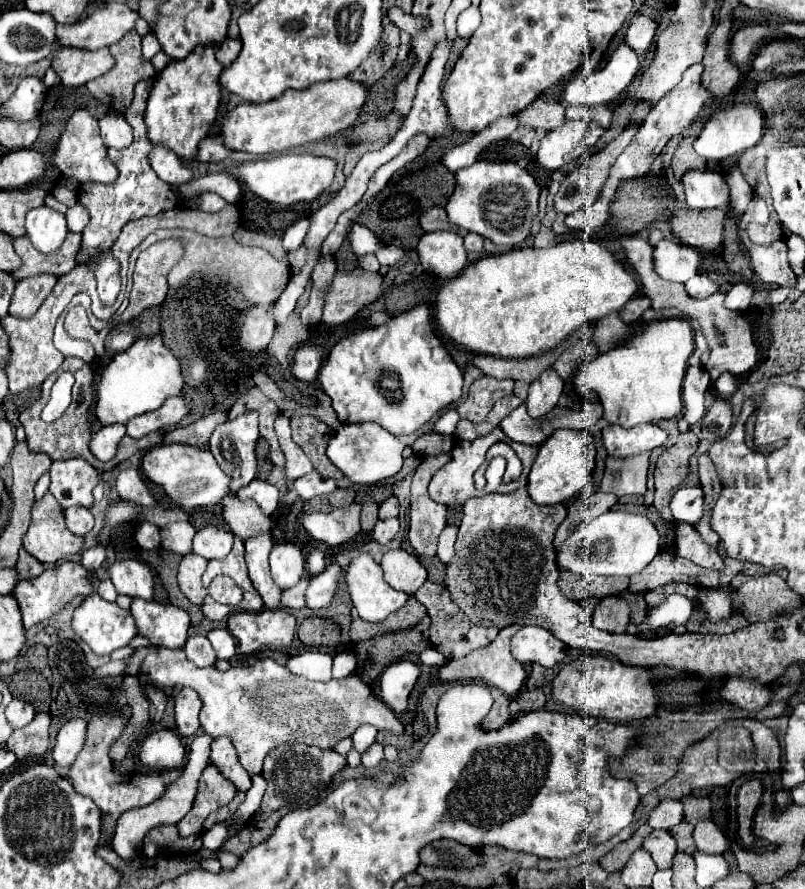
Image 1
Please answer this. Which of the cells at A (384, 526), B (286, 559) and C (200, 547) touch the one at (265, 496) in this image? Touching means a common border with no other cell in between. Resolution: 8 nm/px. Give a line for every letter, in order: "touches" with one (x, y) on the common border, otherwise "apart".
A: apart
B: apart
C: apart

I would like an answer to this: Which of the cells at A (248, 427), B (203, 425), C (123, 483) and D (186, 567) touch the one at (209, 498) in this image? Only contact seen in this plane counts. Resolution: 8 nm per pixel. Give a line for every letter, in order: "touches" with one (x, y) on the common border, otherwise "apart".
A: touches (220, 468)
B: touches (185, 444)
C: touches (142, 475)
D: apart

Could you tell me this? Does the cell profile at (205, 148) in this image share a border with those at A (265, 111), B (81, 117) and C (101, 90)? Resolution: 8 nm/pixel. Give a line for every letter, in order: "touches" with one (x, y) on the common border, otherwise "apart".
A: touches (224, 144)
B: apart
C: apart

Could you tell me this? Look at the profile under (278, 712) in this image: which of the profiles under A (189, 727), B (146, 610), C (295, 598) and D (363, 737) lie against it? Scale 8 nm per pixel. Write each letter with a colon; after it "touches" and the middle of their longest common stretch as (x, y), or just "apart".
A: touches (199, 696)
B: touches (167, 647)
C: apart
D: touches (364, 724)

